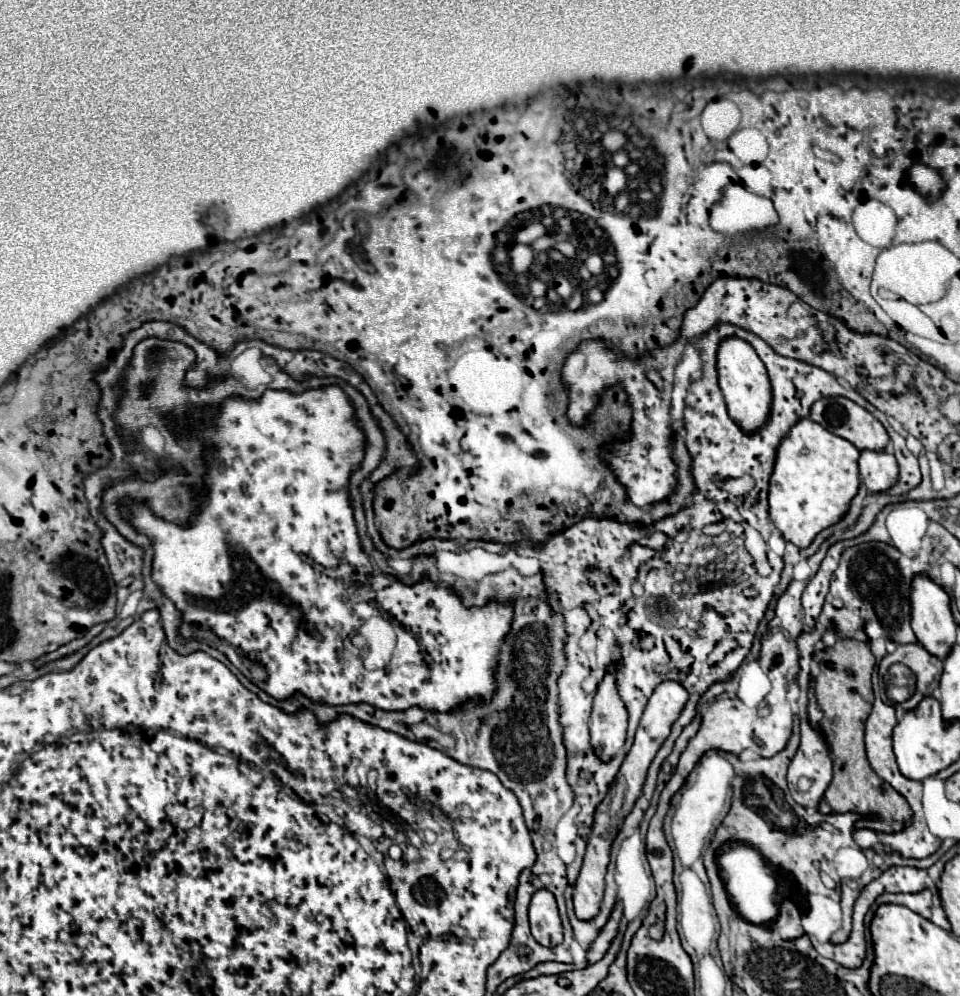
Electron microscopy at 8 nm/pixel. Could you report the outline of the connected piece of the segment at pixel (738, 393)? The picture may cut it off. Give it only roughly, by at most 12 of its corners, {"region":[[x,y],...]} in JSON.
{"region":[[738,337],[718,349],[728,415],[748,435],[772,411],[766,367]]}

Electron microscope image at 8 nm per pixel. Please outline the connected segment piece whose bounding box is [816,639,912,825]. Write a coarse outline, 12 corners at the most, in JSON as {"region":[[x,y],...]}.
{"region":[[826,649],[816,699],[826,717],[834,813],[910,823],[906,799],[870,767],[874,655]]}

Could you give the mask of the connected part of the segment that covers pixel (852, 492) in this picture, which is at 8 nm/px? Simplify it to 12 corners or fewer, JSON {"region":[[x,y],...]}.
{"region":[[802,419],[778,447],[770,519],[806,549],[848,513],[860,451]]}

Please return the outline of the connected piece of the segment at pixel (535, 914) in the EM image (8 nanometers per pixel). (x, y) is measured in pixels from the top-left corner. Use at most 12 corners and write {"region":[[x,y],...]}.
{"region":[[534,893],[528,909],[532,937],[544,947],[562,943],[554,895]]}

